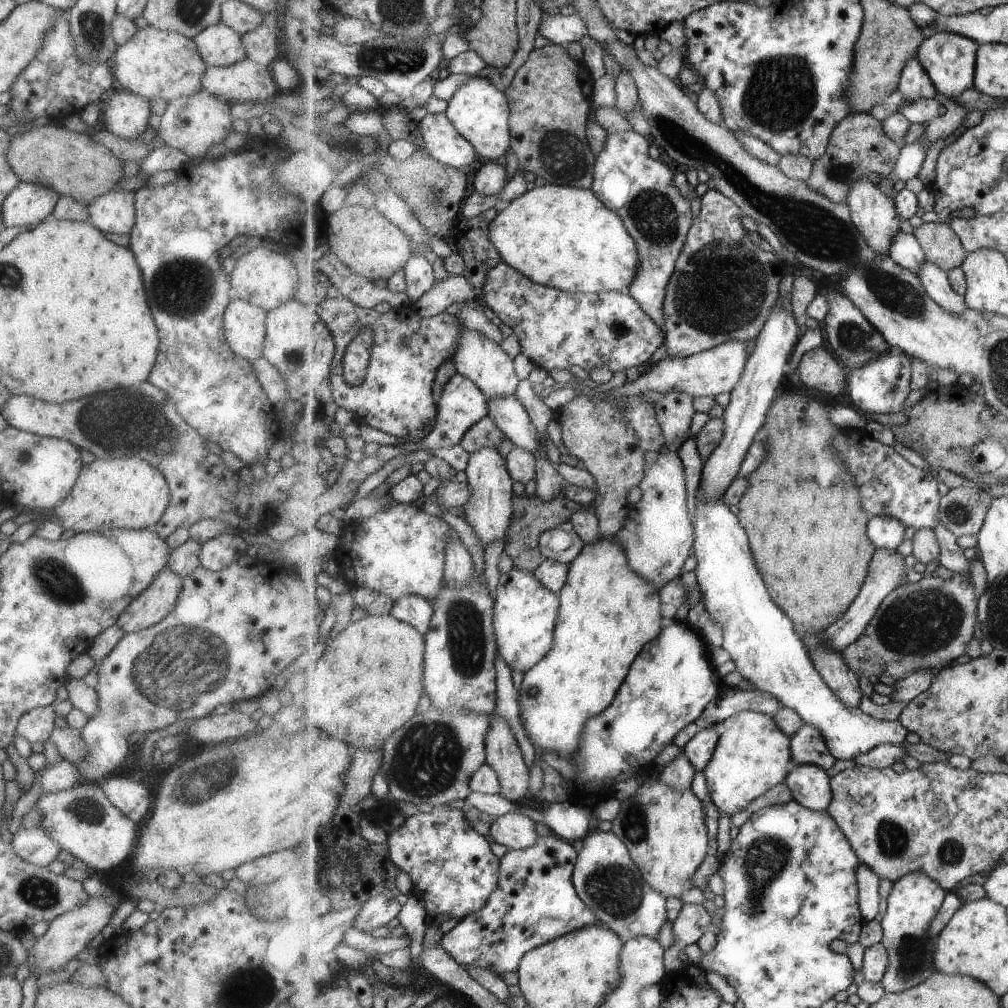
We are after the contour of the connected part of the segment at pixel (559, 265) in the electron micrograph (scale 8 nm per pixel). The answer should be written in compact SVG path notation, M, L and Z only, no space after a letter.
M545 182L545 184L540 187L527 190L520 197L499 207L498 215L493 219L490 226L490 237L493 244L497 247L497 250L500 250L503 262L510 264L513 268L516 268L519 272L522 272L536 283L548 287L555 287L570 293L599 294L605 291L624 292L627 290L628 286L631 286L631 283L636 280L637 269L640 265L640 254L636 240L633 238L632 234L629 234L624 219L620 217L620 214L617 214L617 212L605 206L605 203L595 194L592 188L580 189L579 187L571 185L558 185Z

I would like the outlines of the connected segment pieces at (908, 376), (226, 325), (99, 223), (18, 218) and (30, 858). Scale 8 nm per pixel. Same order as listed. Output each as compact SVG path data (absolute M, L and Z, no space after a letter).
M902 351L900 354L887 353L879 355L865 366L849 371L847 393L851 401L861 410L872 414L889 414L899 412L912 390L912 358Z
M237 297L225 307L222 323L229 348L238 357L252 361L262 356L266 310Z
M117 189L95 198L87 206L88 222L102 233L128 235L134 225L134 193Z
M20 181L2 202L3 224L5 227L34 227L51 215L58 198L50 188Z
M39 827L19 829L12 836L13 852L25 862L46 867L55 860L59 845Z

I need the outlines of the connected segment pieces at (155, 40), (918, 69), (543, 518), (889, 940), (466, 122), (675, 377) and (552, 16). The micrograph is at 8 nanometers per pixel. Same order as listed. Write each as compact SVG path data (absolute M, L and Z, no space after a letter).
M151 25L139 29L125 44L117 46L112 60L111 71L116 86L136 95L141 95L149 101L151 99L161 99L169 102L196 93L202 88L200 83L201 75L207 68L192 39L173 31L157 30Z
M918 56L910 59L904 68L898 90L903 100L908 103L919 99L933 99L938 93L935 83Z
M522 494L514 498L514 517L511 528L505 538L503 551L513 560L513 566L524 571L534 573L539 566L539 562L544 561L542 552L539 552L539 536L541 532L546 532L552 528L557 528L565 521L572 521L575 513L579 511L589 511L594 509L594 503L588 506L582 506L573 502L566 497L557 497L549 502L544 501L541 497L533 497Z
M907 873L894 884L891 896L888 896L886 900L888 906L881 922L884 928L882 943L887 948L889 957L888 969L881 983L883 983L887 992L898 993L913 988L939 972L935 958L938 945L937 938L933 938L929 930L937 914L940 913L941 905L944 904L947 896L948 892L936 880L933 880L925 873Z
M474 76L459 87L445 112L457 130L473 143L479 158L478 165L489 161L503 161L505 152L512 146L510 102L504 93L487 78Z
M727 341L712 349L685 358L665 356L658 363L655 363L649 371L639 376L635 382L621 385L620 388L617 388L617 392L623 397L636 396L644 390L656 390L662 394L672 393L676 390L678 393L685 393L694 398L713 398L721 392L730 393L736 388L750 356L748 343L739 341Z
M550 12L541 18L537 34L551 43L561 45L578 41L581 36L589 35L590 32L587 23L579 15L565 16L565 14Z

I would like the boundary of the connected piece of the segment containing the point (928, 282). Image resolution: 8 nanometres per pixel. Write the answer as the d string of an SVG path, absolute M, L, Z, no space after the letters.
M926 260L915 274L917 274L923 286L928 290L929 296L937 304L945 308L949 314L959 316L966 312L968 309L966 296L959 294L951 286L950 276L946 270Z

